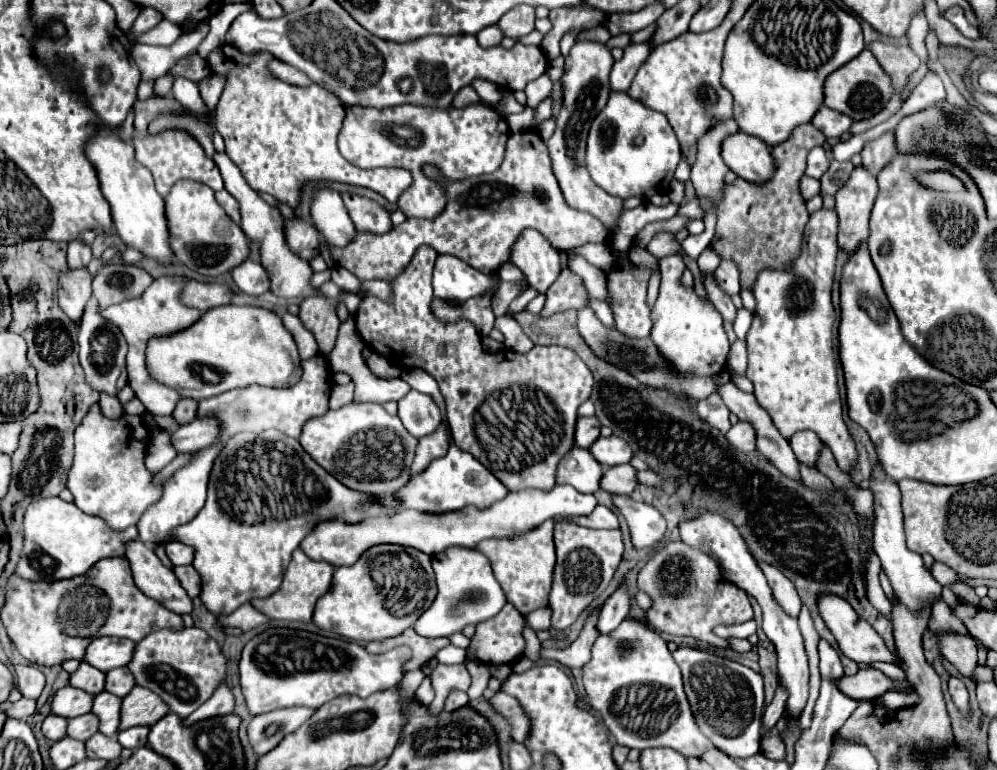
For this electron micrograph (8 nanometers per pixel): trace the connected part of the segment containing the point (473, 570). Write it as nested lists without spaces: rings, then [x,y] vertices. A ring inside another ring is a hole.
[[[447,548],[433,556],[433,570],[437,578],[437,598],[415,622],[415,630],[425,638],[451,636],[461,632],[467,624],[479,624],[493,618],[505,604],[505,594],[497,584],[489,560],[479,550]]]

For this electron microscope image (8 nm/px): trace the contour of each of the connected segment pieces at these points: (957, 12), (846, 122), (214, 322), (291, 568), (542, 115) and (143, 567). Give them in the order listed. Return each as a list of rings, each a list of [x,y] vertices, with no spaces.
[[[953,6],[953,8],[949,8],[947,12],[945,12],[945,18],[949,20],[949,22],[953,22],[967,38],[981,38],[981,34],[975,30],[975,28],[971,28],[969,24],[967,24],[967,20],[965,20],[965,16],[963,16],[963,8],[961,6]]]
[[[821,106],[817,110],[817,114],[813,116],[813,120],[811,120],[811,124],[815,128],[819,128],[827,138],[829,136],[841,136],[841,134],[845,134],[849,130],[851,122],[853,120],[849,116],[845,116],[841,112],[835,112],[835,110],[827,108],[827,106]]]
[[[217,306],[213,310],[207,310],[201,314],[201,318],[191,324],[185,330],[179,330],[169,336],[157,336],[147,342],[145,348],[145,366],[149,376],[173,390],[179,390],[179,394],[185,398],[211,398],[217,394],[223,394],[233,388],[245,388],[249,384],[261,384],[271,388],[289,388],[301,378],[301,358],[297,354],[297,346],[291,338],[291,334],[285,330],[281,318],[265,308],[255,306]]]
[[[297,548],[293,552],[293,558],[285,570],[285,576],[283,576],[283,584],[281,588],[267,596],[267,598],[255,598],[251,600],[251,604],[263,612],[265,616],[269,616],[271,620],[287,620],[287,622],[293,622],[293,620],[299,620],[299,622],[311,622],[311,614],[313,614],[313,608],[315,608],[315,602],[319,596],[323,596],[325,590],[329,590],[331,586],[331,576],[333,576],[333,566],[331,564],[325,564],[325,562],[313,562],[311,558],[307,558],[303,554],[303,550]]]
[[[547,96],[539,106],[537,106],[537,122],[535,122],[535,126],[539,126],[543,120],[547,120],[547,118],[551,118],[551,106],[553,106],[553,96]]]
[[[129,540],[125,544],[125,558],[129,560],[133,580],[143,594],[175,614],[191,612],[191,598],[175,578],[173,570],[163,566],[163,562],[155,556],[153,548],[141,540]]]

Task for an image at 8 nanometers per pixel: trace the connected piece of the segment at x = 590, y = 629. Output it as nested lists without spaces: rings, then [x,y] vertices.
[[[599,608],[589,612],[589,616],[587,616],[577,640],[571,646],[564,650],[541,648],[541,658],[557,660],[557,662],[561,662],[567,668],[583,668],[589,662],[591,646],[593,646],[593,642],[599,636],[597,622],[599,622]]]

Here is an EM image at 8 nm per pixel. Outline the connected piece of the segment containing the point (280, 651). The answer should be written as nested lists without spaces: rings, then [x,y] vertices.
[[[269,628],[247,642],[239,660],[239,678],[245,702],[253,716],[277,708],[309,706],[319,708],[339,694],[367,698],[373,692],[393,690],[403,682],[405,662],[411,658],[407,646],[385,654],[369,654],[357,642],[325,638],[305,630]]]

